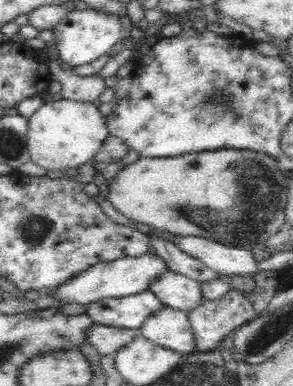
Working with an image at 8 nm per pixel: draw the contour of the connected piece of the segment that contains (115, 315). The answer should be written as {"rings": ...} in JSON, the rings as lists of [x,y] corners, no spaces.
{"rings":[[[149,289],[128,297],[106,298],[88,304],[85,313],[98,325],[136,329],[156,310],[162,309],[162,302]]]}

